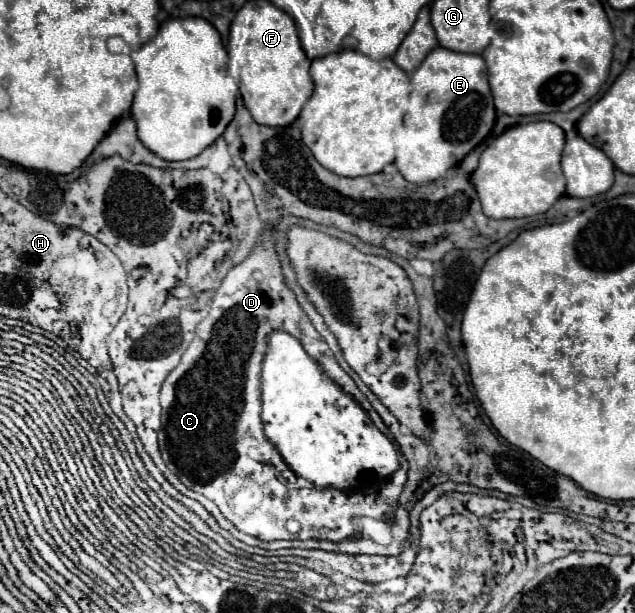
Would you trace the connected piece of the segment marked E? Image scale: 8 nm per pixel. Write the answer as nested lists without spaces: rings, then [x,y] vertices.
[[[436,47],[424,63],[412,73],[412,91],[410,91],[410,103],[408,111],[404,115],[404,127],[406,127],[406,145],[398,151],[394,165],[402,173],[402,177],[410,183],[422,185],[436,181],[446,175],[446,171],[460,163],[494,127],[496,109],[492,103],[488,77],[486,77],[486,63],[480,55],[470,53],[456,53],[448,51],[444,47]]]

